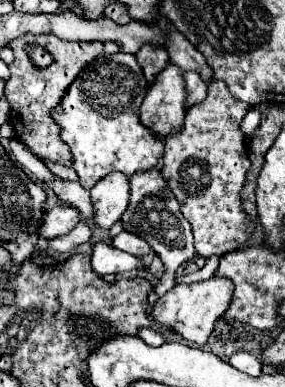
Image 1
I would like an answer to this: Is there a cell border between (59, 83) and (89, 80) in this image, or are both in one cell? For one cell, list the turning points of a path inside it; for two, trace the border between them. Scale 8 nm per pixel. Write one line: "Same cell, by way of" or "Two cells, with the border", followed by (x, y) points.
Two cells, with the border (60, 103), (65, 94), (68, 94), (69, 88), (77, 79), (77, 76), (82, 74), (85, 66), (88, 66), (93, 61)

